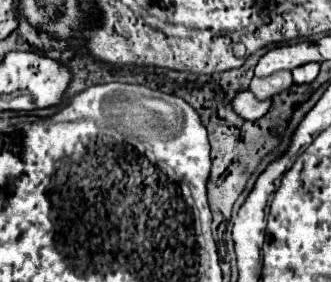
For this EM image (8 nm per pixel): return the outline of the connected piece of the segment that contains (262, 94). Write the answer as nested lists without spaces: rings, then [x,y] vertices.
[[[276,72],[274,76],[266,76],[266,78],[252,78],[250,82],[250,92],[258,98],[258,100],[268,100],[284,90],[288,90],[292,86],[292,74],[290,72]]]

